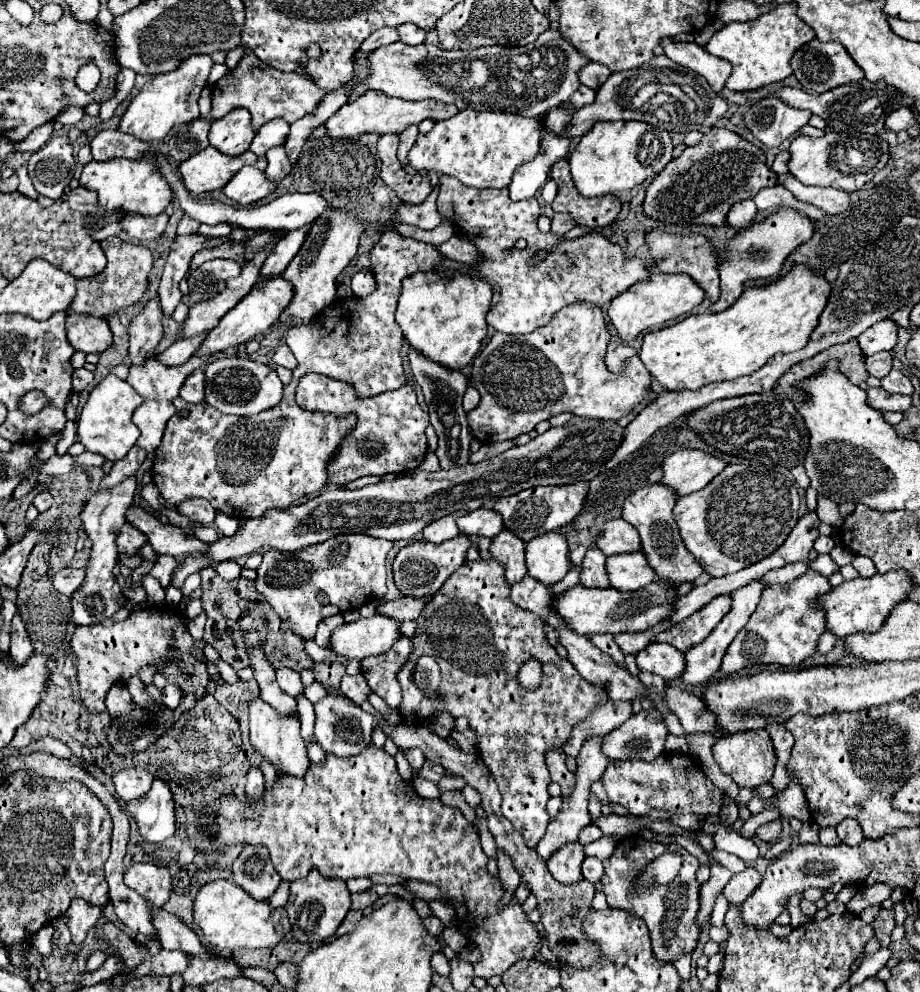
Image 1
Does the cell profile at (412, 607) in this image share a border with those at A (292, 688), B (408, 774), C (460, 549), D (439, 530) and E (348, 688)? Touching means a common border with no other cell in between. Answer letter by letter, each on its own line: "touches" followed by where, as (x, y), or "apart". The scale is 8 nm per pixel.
A: apart
B: apart
C: touches (414, 598)
D: apart
E: apart

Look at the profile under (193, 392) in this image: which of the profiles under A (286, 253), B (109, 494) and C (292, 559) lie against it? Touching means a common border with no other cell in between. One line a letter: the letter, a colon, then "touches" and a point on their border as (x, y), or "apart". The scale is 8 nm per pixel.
A: apart
B: apart
C: apart

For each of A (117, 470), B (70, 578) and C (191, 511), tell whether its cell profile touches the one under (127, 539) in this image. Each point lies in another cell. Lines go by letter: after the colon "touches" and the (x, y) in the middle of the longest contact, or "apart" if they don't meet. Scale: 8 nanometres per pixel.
A: apart
B: apart
C: apart

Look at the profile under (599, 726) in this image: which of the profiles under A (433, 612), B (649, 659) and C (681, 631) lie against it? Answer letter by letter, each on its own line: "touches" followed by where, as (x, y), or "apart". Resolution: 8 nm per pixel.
A: touches (583, 718)
B: apart
C: apart

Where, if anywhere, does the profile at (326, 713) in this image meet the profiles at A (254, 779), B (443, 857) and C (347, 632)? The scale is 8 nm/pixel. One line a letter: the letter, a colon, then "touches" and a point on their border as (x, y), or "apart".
A: apart
B: touches (348, 755)
C: apart

